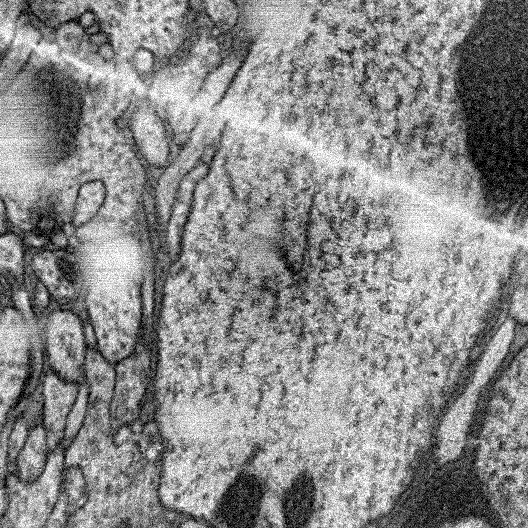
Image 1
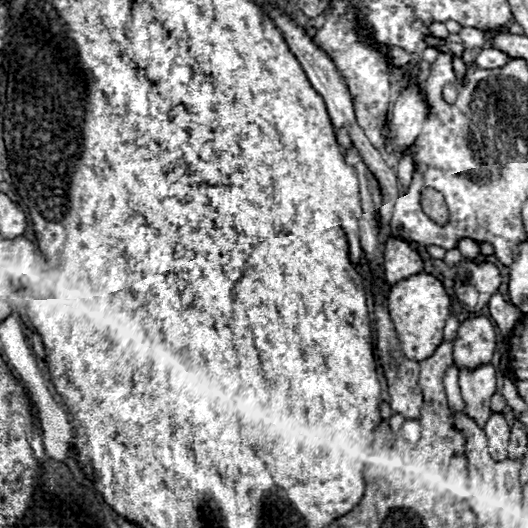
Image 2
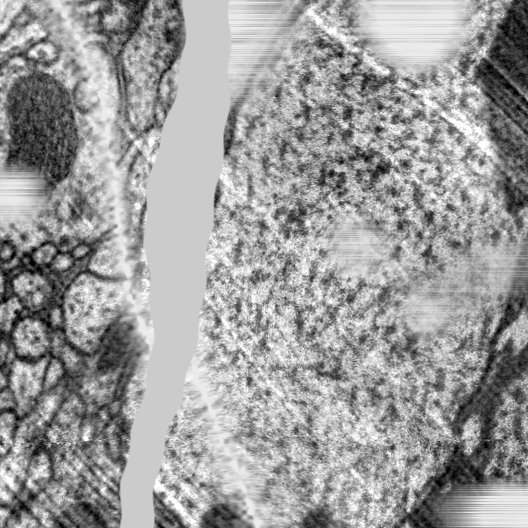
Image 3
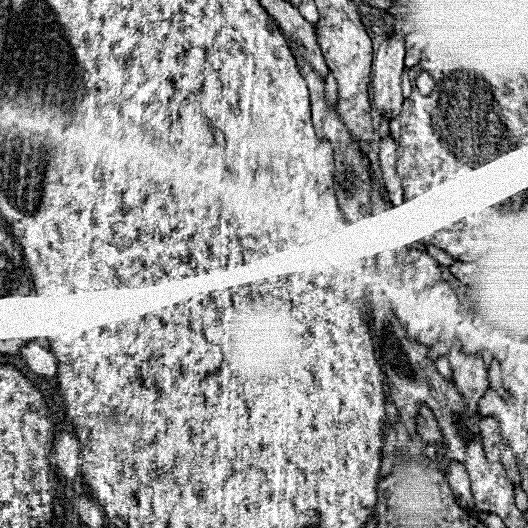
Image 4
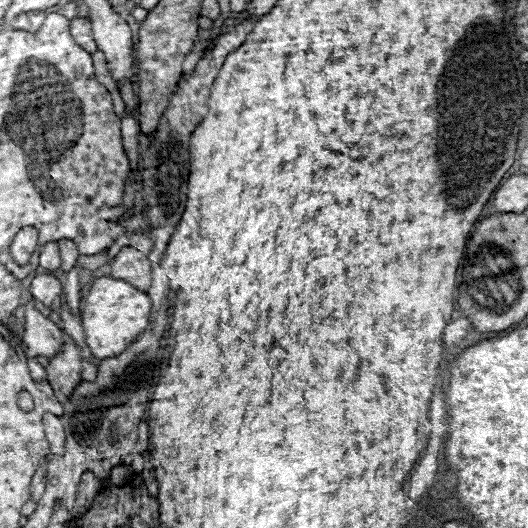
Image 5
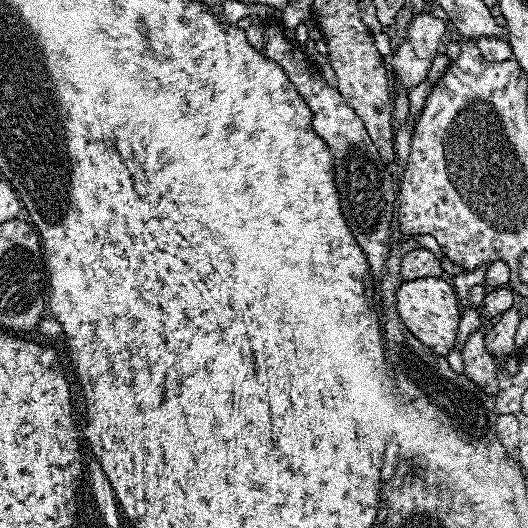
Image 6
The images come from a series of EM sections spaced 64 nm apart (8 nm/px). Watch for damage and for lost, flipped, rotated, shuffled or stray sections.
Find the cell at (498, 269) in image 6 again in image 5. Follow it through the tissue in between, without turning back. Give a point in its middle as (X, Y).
(51, 257)

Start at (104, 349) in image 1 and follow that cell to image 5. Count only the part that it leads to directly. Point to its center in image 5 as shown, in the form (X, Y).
(117, 311)

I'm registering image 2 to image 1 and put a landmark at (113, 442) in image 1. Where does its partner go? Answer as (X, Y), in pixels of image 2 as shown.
(420, 436)

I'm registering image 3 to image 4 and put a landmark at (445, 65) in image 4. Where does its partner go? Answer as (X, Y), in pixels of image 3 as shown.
(61, 76)

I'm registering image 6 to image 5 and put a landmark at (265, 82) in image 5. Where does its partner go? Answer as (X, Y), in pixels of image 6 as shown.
(251, 120)

